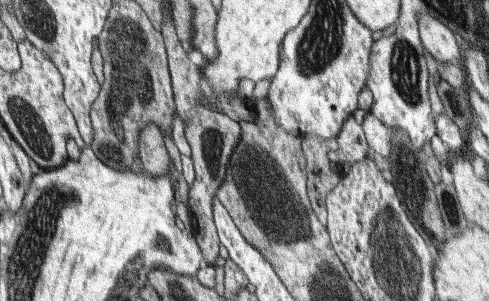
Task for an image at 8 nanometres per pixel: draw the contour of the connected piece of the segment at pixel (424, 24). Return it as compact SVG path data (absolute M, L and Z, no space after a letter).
M418 13L418 32L420 40L432 56L442 63L460 63L462 62L462 49L452 31L448 29L440 20Z

